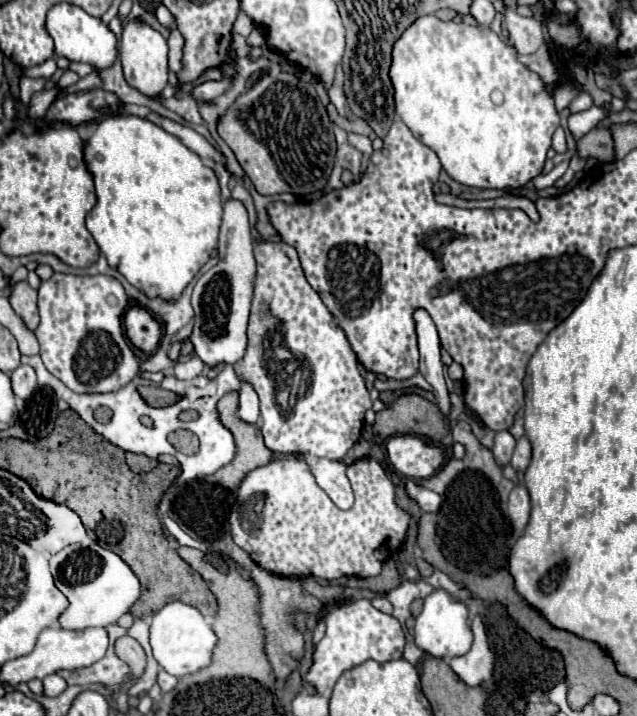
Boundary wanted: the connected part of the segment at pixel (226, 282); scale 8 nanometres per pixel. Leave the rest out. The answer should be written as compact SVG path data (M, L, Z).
M230 199L224 203L218 255L220 261L196 281L192 291L194 327L188 339L194 345L194 353L208 367L220 363L236 365L238 361L242 361L246 353L246 327L248 327L248 311L250 311L252 279L256 273L256 263L252 255L248 213L240 201Z

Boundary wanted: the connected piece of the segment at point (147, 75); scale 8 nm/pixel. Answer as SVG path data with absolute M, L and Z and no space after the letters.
M130 21L122 31L120 61L124 69L124 79L130 87L138 89L150 99L160 99L160 93L168 85L168 45L158 31L150 29L142 21Z

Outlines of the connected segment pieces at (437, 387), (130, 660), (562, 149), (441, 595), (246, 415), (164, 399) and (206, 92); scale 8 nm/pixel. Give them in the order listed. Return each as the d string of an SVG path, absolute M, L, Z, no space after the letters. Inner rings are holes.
M424 309L414 313L416 333L418 333L418 349L420 349L420 373L434 387L436 403L444 415L450 415L452 401L444 381L444 365L440 361L440 341L436 333L436 325Z
M128 635L124 637L118 637L116 643L114 643L114 653L130 665L134 677L138 677L142 673L142 669L146 667L146 655L144 655L144 649L140 647L140 643Z
M559 126L552 137L552 148L557 153L565 153L567 151L567 143L564 129Z
M434 591L424 599L424 609L416 617L416 627L414 627L414 643L430 653L432 657L456 657L464 655L470 645L472 645L472 633L470 633L470 623L468 623L468 611L464 603L456 603L448 597L444 591Z
M248 381L240 383L238 391L238 417L250 425L260 423L260 401L256 397L254 387Z
M142 385L142 387L138 387L138 389L140 389L142 397L144 397L150 405L154 405L154 407L166 407L166 405L178 401L178 395L174 395L172 391L160 389L160 387L148 387L148 385Z
M220 79L220 81L208 81L200 87L196 87L192 91L192 97L194 99L214 99L218 95L222 95L226 89L230 87L230 81L228 79Z

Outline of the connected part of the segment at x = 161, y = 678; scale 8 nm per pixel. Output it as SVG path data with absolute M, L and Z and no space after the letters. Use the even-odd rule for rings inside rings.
M158 671L158 675L156 675L156 683L160 685L160 691L162 693L166 693L166 691L172 691L174 689L174 685L176 685L176 677L172 677L172 675L168 675L166 671Z

